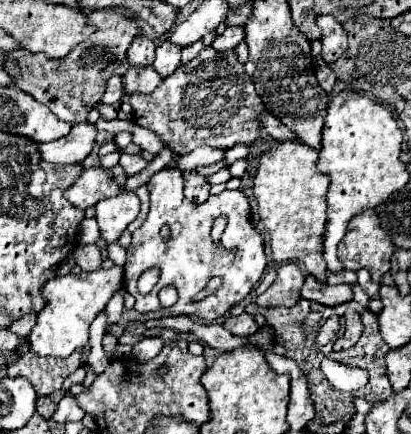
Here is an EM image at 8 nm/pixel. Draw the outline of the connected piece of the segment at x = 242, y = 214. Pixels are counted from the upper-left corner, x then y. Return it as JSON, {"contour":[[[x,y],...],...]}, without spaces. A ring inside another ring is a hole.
{"contour":[[[163,169],[155,173],[149,181],[151,207],[143,225],[133,233],[133,241],[127,247],[127,263],[125,263],[125,289],[135,297],[135,309],[139,313],[161,313],[161,315],[195,315],[199,319],[217,319],[225,315],[233,305],[241,303],[243,297],[257,285],[261,273],[265,269],[265,247],[263,237],[251,225],[249,219],[249,201],[241,191],[223,191],[219,195],[211,195],[203,205],[193,205],[183,195],[183,177],[177,169]],[[217,217],[227,217],[227,227],[219,239],[221,247],[227,251],[219,251],[211,239],[211,227]],[[167,225],[171,229],[171,237],[165,241],[159,231]],[[157,267],[161,271],[157,285],[149,295],[139,295],[137,279],[147,271]],[[211,277],[221,277],[223,285],[213,295],[195,301],[193,297],[207,285]],[[163,285],[177,287],[179,301],[177,305],[163,309],[159,305],[157,291]]]}

